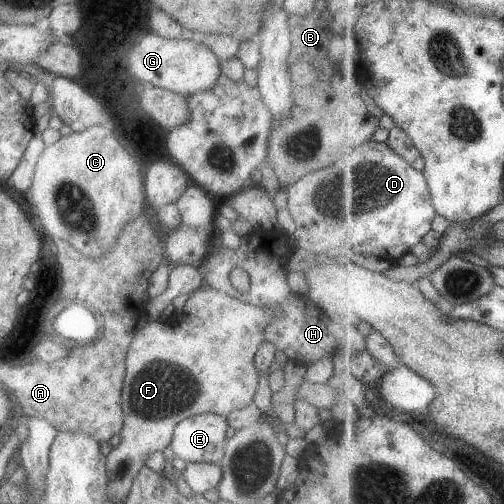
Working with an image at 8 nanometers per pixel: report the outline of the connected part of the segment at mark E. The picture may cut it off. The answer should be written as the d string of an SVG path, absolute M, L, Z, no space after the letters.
M201 413L180 420L173 427L169 448L185 463L218 463L224 457L226 417Z

